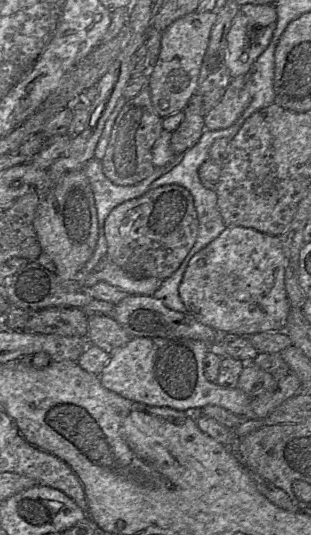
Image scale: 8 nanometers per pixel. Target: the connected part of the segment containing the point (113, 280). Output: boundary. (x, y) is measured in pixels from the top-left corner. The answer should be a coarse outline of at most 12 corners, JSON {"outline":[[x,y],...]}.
{"outline":[[107,258],[94,271],[129,295],[153,296],[163,282],[136,278]]}

